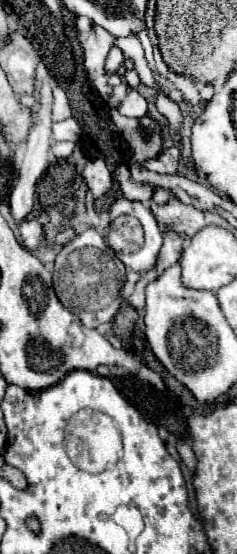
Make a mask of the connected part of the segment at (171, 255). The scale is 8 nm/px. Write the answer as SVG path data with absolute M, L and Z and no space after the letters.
M163 230L163 246L157 258L159 264L155 264L157 274L161 274L167 266L175 264L181 258L183 244L185 244L185 238L179 238L179 234L171 234L171 230Z

